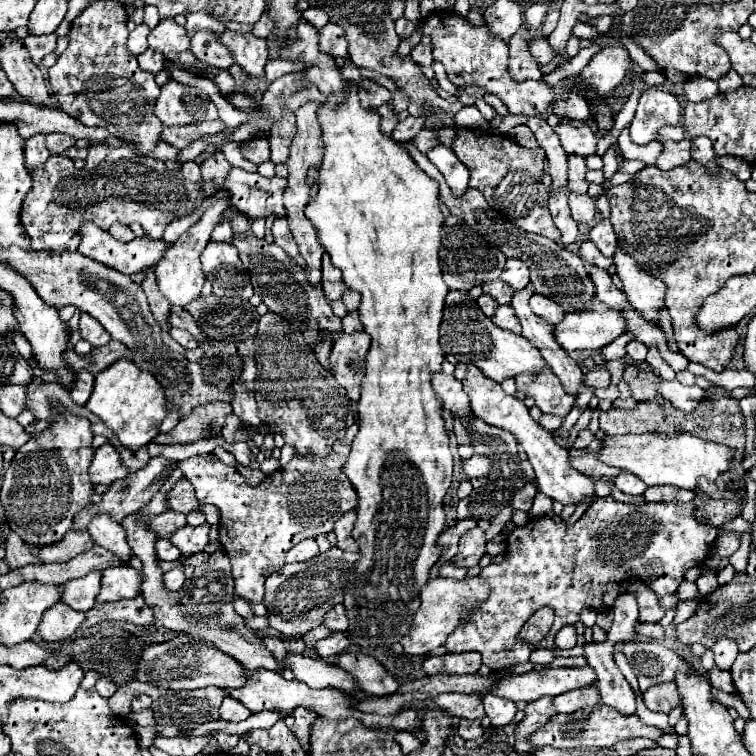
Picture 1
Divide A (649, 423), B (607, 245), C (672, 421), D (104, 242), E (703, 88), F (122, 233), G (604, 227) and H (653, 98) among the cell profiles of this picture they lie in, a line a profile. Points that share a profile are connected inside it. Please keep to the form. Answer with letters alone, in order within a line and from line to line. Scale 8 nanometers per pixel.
A C
B G
D
E
F
H

